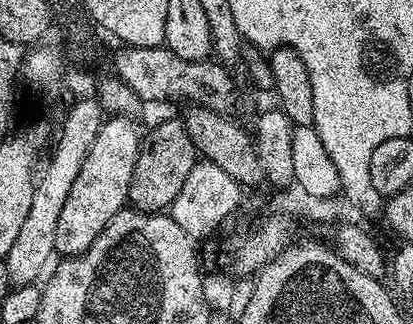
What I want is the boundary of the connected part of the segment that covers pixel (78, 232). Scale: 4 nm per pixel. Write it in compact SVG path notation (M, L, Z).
M112 115L98 131L98 139L94 139L86 163L82 163L82 171L78 171L78 179L74 179L70 195L66 195L62 215L58 215L58 228L54 234L57 254L84 253L94 239L98 239L106 223L129 204L130 175L134 175L134 163L138 163L142 144L142 133L136 130L132 121L135 120L128 115Z

